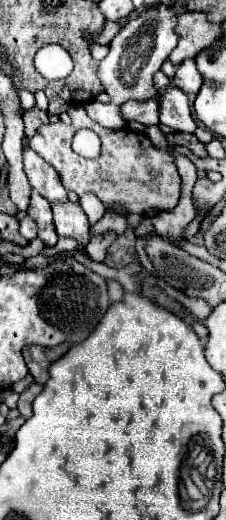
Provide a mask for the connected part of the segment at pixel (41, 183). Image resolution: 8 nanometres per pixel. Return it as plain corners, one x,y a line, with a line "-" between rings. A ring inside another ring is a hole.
26,148
22,156
24,156
24,172
30,180
30,186
50,202
64,202
68,196
66,188
58,178
58,172
30,148

